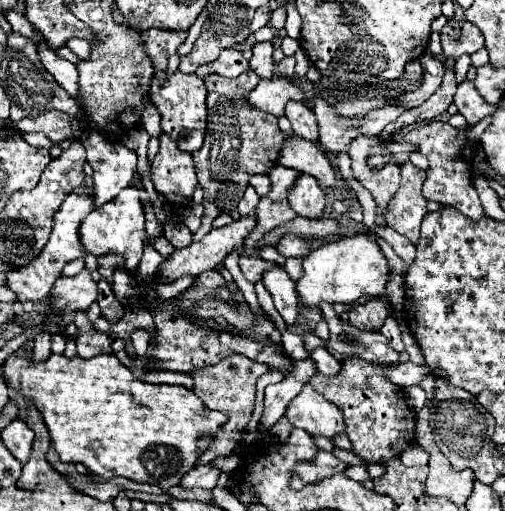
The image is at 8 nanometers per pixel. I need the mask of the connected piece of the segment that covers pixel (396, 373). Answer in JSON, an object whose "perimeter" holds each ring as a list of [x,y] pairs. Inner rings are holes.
{"perimeter":[[[407,361],[407,363],[395,363],[395,367],[379,367],[379,369],[387,375],[387,379],[391,379],[391,383],[395,383],[399,387],[417,385],[417,383],[421,383],[423,375],[427,375],[427,373],[433,373],[435,377],[441,377],[439,371],[433,371],[427,365],[425,367],[415,365],[411,361]]]}

